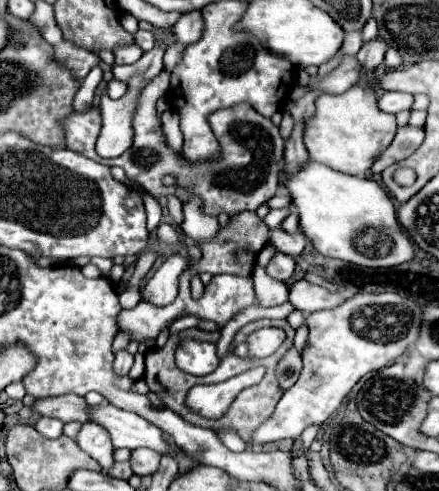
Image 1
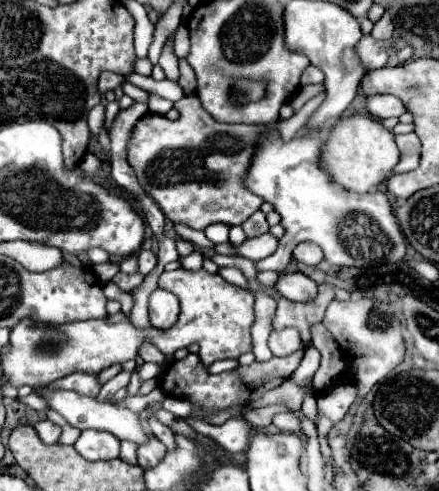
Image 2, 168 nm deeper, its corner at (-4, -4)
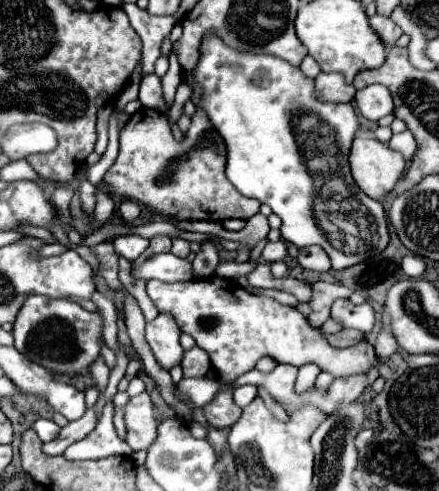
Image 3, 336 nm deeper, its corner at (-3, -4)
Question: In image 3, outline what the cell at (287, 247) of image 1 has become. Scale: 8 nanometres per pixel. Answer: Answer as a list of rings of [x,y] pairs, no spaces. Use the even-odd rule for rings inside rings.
[[[304,247],[298,251],[298,263],[304,267],[304,269],[310,269],[310,271],[328,271],[330,269],[330,259],[326,255],[326,251],[322,251],[320,247]]]

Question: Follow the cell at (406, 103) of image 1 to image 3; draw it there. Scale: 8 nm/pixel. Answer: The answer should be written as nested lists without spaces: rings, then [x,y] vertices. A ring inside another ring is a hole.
[[[368,85],[360,91],[356,91],[356,103],[358,103],[360,113],[370,121],[378,121],[378,119],[394,113],[392,95],[382,85]]]

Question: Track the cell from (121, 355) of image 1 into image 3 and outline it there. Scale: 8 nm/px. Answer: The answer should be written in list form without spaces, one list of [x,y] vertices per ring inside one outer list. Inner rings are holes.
[[[92,407],[92,409],[88,409],[80,419],[70,421],[66,427],[62,427],[60,435],[58,435],[54,441],[44,443],[42,451],[48,453],[48,455],[62,455],[68,445],[72,445],[74,441],[80,441],[82,437],[86,437],[86,435],[94,429],[96,421],[98,421],[98,413],[96,413],[96,409]]]

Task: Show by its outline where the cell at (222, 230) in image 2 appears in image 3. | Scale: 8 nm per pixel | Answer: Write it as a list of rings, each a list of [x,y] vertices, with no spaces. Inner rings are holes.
[[[282,239],[276,241],[276,243],[268,241],[264,251],[262,251],[262,261],[264,263],[274,263],[274,261],[280,261],[284,255],[286,255],[286,243]]]

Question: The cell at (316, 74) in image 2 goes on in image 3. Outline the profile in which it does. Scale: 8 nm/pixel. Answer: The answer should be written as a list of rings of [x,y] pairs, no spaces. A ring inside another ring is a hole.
[[[306,55],[306,59],[302,61],[300,71],[302,71],[302,73],[304,73],[304,77],[308,77],[308,79],[316,79],[316,75],[320,73],[318,63],[316,63],[312,57],[308,57],[308,55]]]

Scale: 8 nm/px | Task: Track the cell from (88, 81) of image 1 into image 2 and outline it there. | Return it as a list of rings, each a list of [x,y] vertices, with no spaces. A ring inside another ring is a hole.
[[[97,105],[89,111],[89,127],[91,127],[91,135],[97,139],[99,133],[101,133],[101,127],[103,127],[103,121],[105,121],[105,107],[103,105]]]

